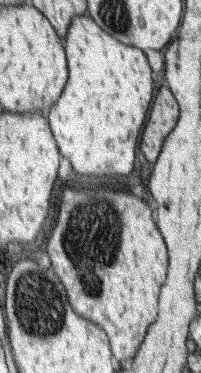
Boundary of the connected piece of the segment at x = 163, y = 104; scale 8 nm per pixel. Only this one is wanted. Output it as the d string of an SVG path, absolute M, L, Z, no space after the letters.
M166 85L161 86L142 139L142 151L147 161L155 163L159 158L164 141L176 128L179 117L180 107L176 97Z

